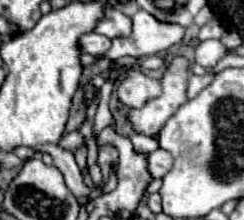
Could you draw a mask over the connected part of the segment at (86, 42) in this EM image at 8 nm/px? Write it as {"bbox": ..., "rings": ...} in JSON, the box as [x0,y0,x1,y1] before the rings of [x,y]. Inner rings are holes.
{"bbox":[80,31,112,57],"rings":[[[96,31],[86,33],[86,35],[82,35],[82,39],[80,39],[82,51],[86,51],[86,53],[90,53],[90,55],[94,55],[94,57],[106,53],[106,51],[110,49],[110,43],[112,43],[112,41],[110,41],[108,37],[104,37],[104,35],[96,33]]]}

